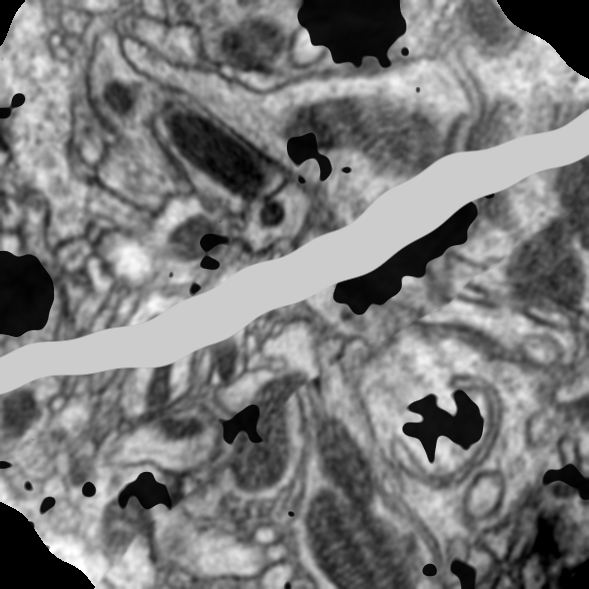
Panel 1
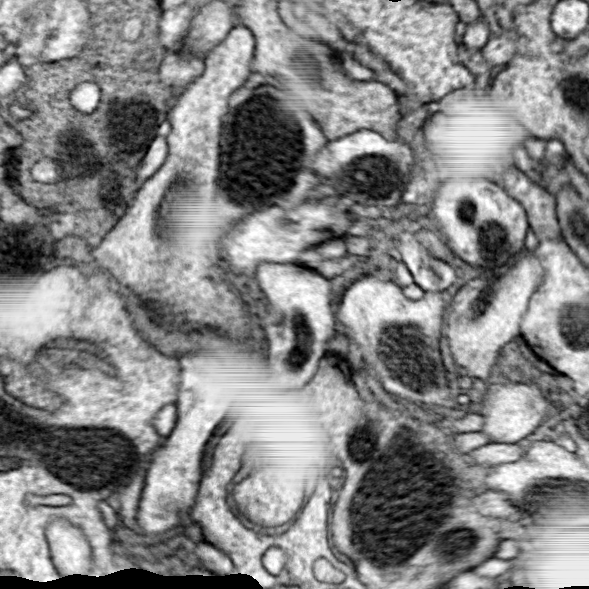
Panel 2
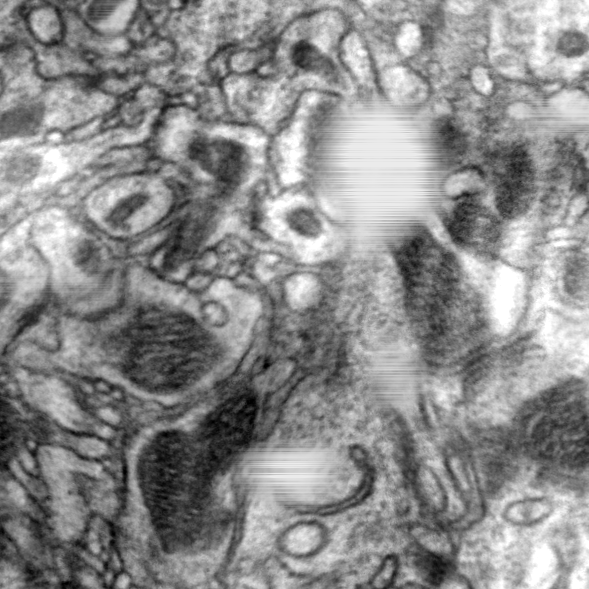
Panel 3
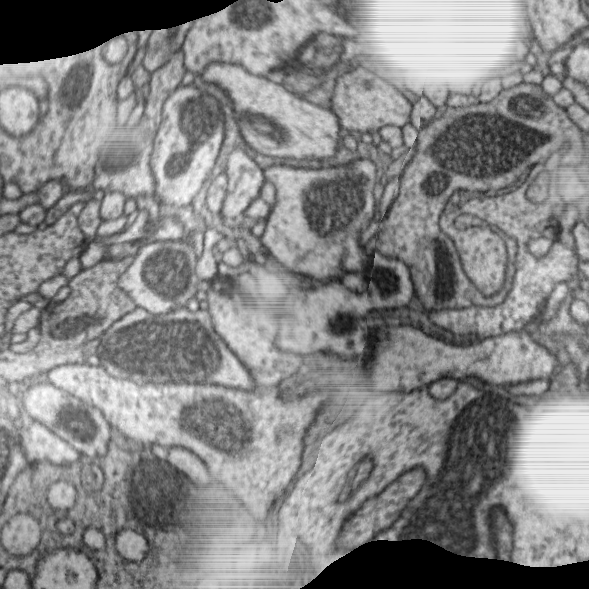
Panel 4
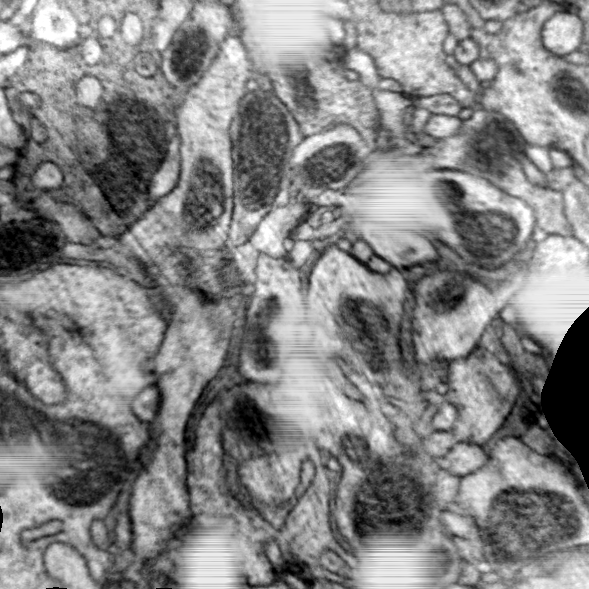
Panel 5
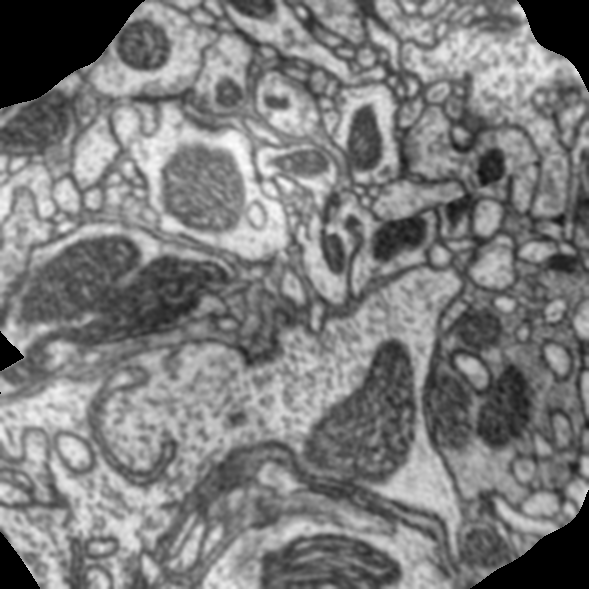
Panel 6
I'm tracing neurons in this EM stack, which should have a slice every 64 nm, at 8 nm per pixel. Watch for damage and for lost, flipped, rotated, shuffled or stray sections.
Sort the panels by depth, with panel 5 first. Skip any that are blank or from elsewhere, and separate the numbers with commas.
5, 4, 2, 1, 3, 6

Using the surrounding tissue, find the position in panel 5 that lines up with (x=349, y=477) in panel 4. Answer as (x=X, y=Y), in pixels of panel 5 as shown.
(x=71, y=325)

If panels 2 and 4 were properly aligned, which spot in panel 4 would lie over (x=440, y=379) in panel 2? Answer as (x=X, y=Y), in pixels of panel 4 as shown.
(x=351, y=159)

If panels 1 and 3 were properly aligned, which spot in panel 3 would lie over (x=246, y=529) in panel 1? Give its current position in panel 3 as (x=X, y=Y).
(x=98, y=399)

